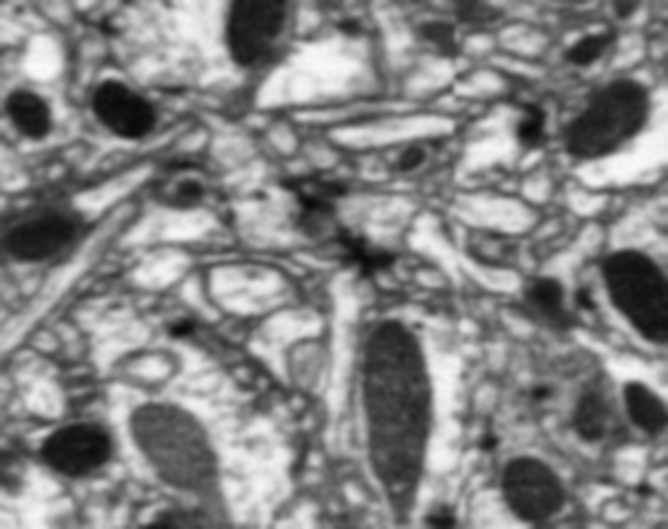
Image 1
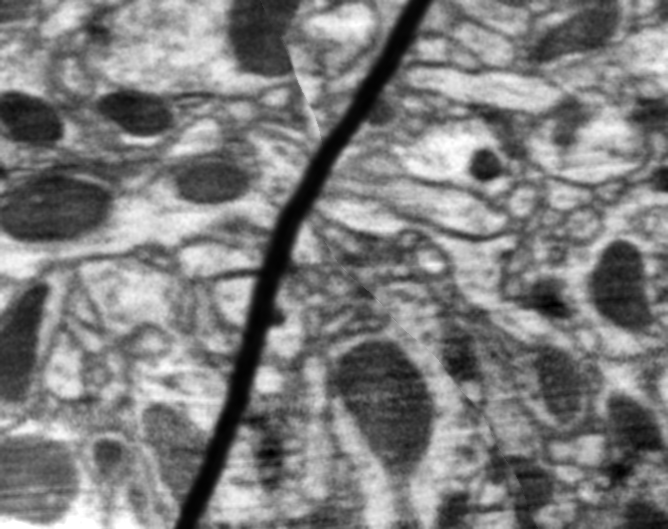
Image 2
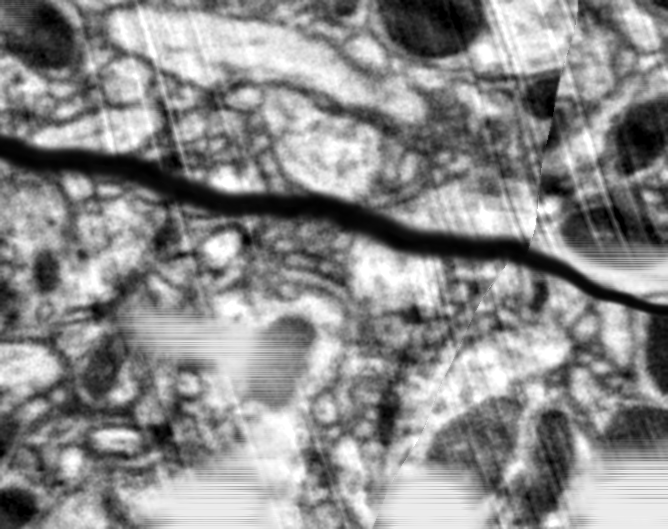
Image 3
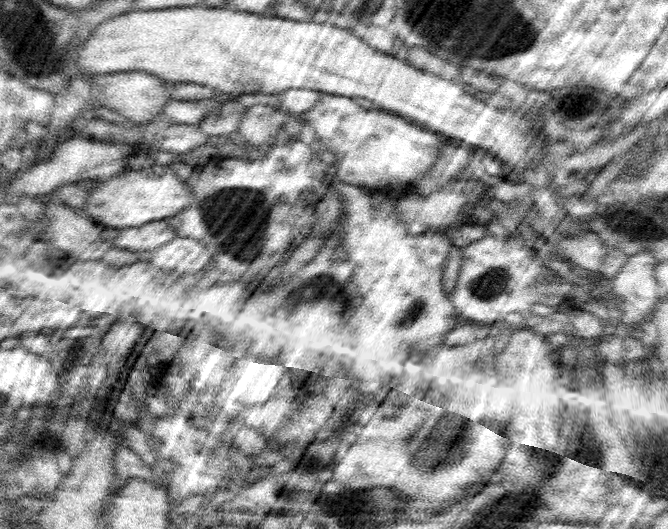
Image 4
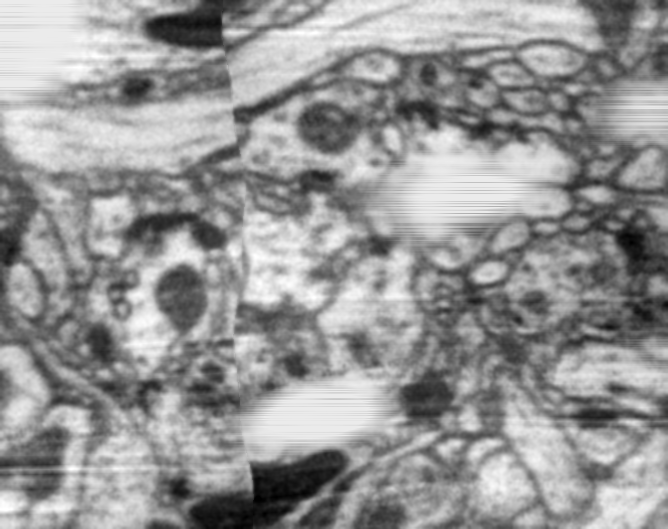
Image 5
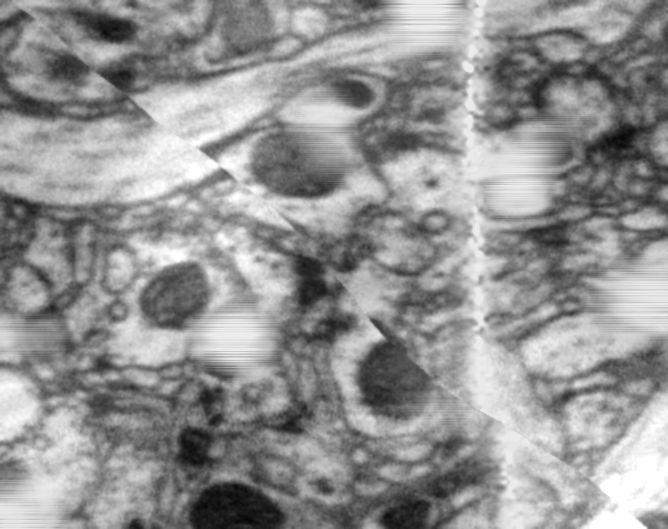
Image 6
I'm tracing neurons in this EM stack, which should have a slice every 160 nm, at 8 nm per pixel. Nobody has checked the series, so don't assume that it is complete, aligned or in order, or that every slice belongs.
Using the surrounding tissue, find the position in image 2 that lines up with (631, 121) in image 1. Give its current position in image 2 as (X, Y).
(601, 124)

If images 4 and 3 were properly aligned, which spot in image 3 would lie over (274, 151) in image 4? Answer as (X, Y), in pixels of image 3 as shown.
(229, 160)

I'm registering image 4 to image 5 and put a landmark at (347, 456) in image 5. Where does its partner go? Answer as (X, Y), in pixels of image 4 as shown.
(277, 482)

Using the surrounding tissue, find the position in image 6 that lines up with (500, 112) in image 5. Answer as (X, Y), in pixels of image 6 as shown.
(492, 109)

